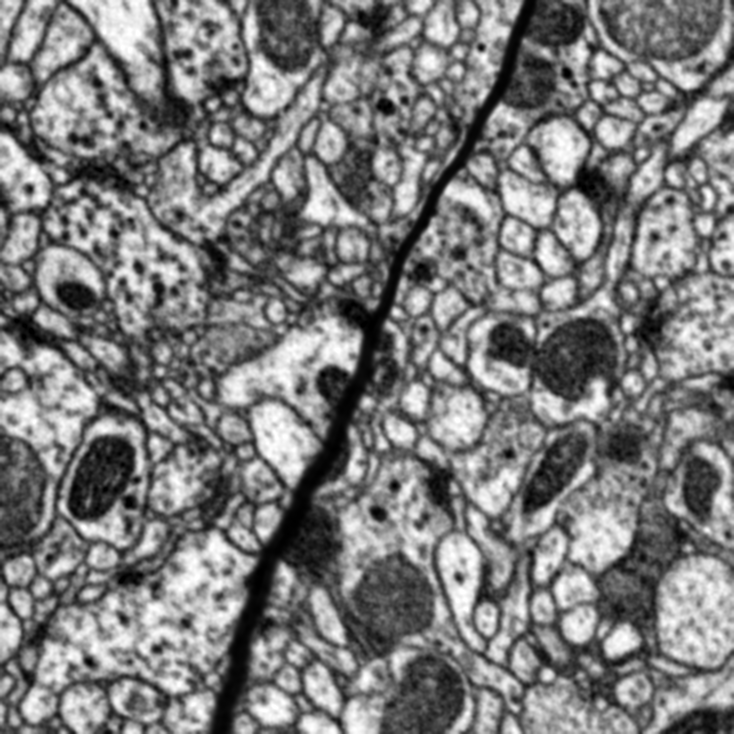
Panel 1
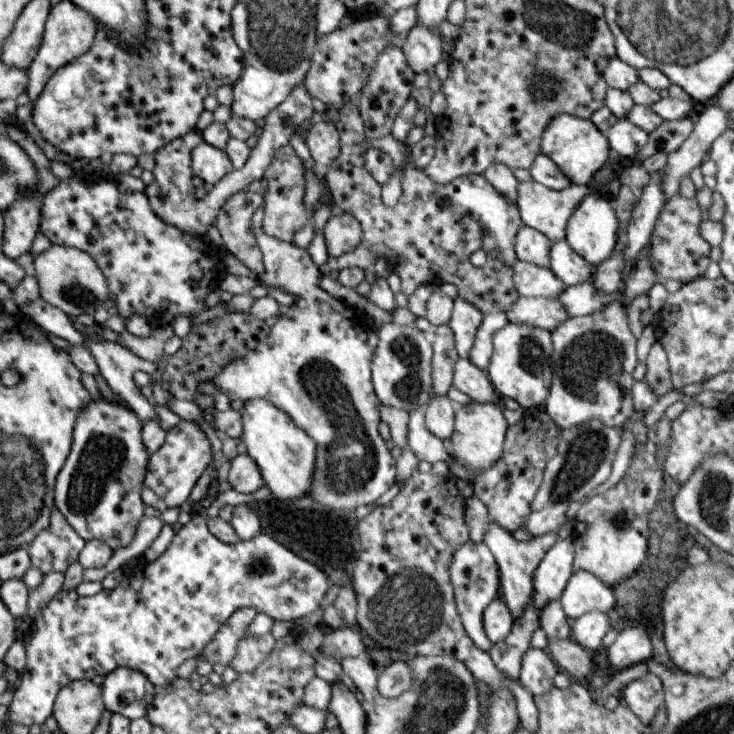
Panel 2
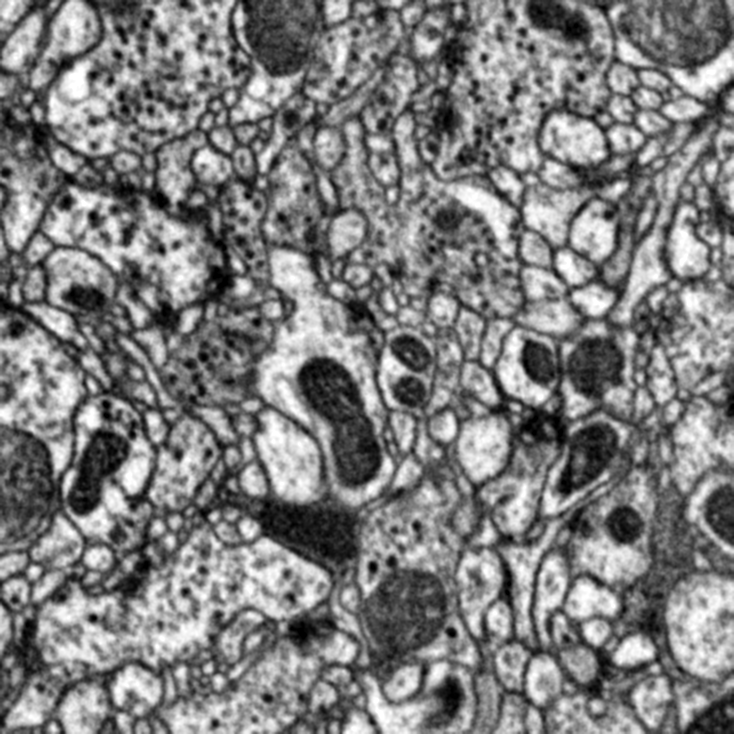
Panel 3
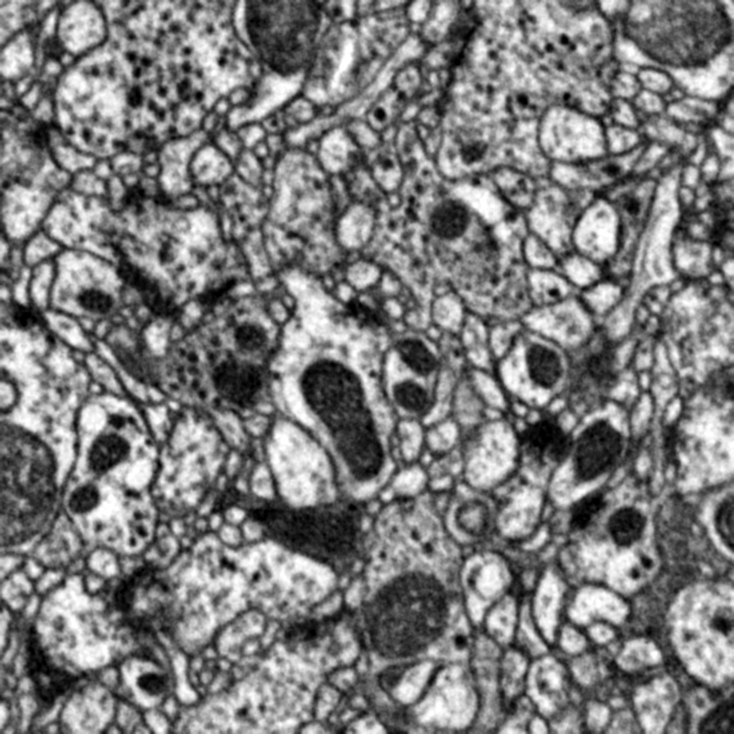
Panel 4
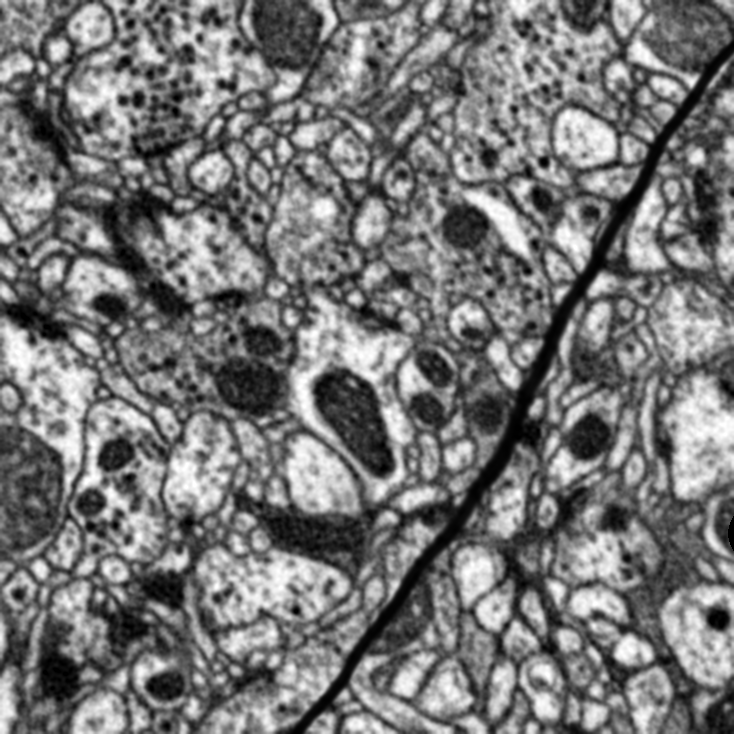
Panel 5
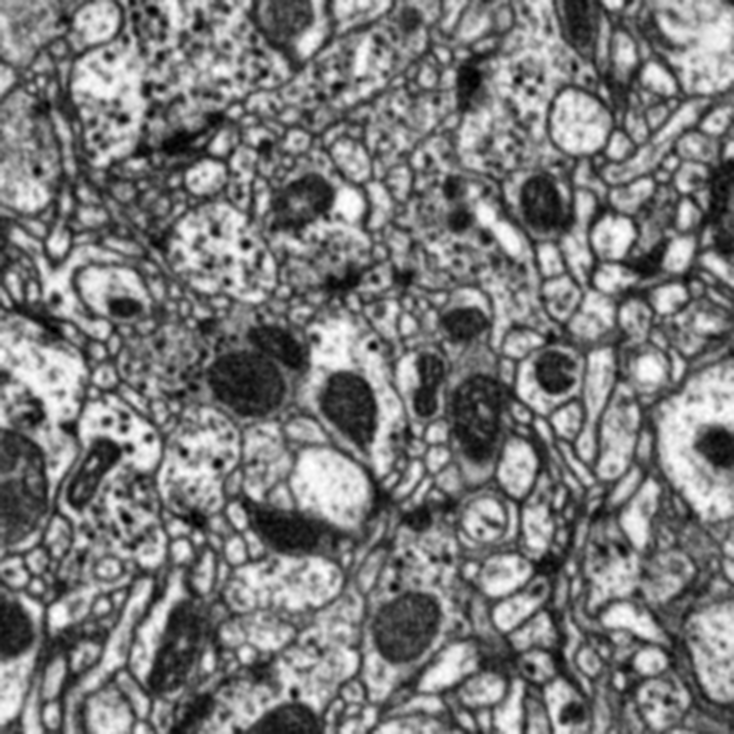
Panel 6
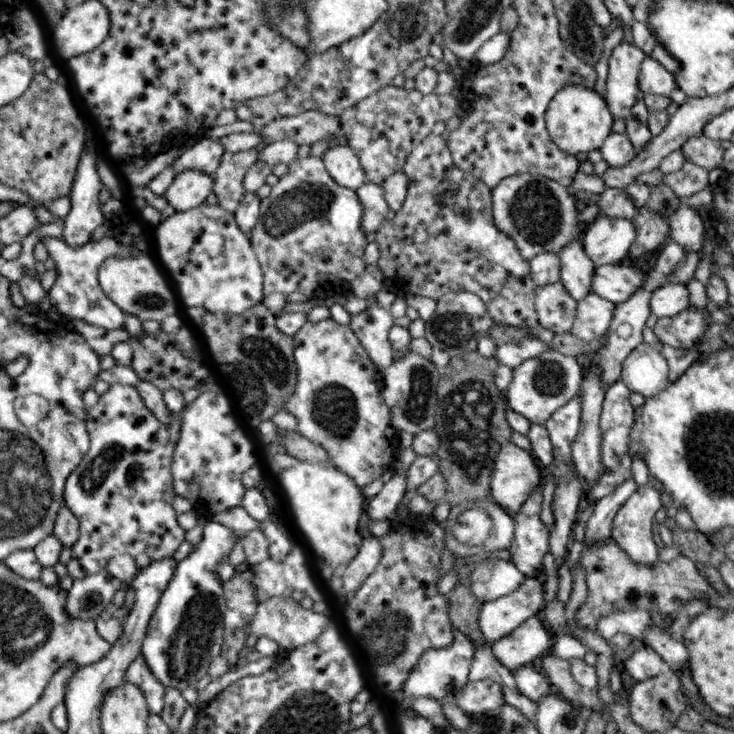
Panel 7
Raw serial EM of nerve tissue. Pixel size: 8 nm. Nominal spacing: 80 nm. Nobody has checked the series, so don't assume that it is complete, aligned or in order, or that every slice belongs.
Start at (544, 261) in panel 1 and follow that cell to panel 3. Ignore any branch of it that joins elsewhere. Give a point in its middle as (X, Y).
(576, 270)

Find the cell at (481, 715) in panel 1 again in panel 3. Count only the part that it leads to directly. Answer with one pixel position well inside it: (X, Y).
(511, 726)

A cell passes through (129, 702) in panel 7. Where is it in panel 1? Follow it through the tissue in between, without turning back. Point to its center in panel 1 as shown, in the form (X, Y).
(83, 709)

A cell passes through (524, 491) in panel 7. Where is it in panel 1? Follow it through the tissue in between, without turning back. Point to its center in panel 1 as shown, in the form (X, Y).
(458, 419)

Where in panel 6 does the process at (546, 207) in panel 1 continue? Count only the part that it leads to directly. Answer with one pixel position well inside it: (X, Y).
(580, 261)

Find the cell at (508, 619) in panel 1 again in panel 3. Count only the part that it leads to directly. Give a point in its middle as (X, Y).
(511, 661)

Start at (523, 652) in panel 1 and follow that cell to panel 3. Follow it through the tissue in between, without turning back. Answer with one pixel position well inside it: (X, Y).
(544, 679)

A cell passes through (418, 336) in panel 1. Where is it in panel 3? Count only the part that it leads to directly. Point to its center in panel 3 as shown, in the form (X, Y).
(450, 356)

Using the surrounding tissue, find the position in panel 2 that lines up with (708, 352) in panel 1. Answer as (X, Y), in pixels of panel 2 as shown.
(716, 355)

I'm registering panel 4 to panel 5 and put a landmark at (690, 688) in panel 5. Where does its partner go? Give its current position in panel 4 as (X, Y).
(698, 693)

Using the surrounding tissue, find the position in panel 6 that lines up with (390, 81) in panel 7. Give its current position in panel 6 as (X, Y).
(396, 78)

